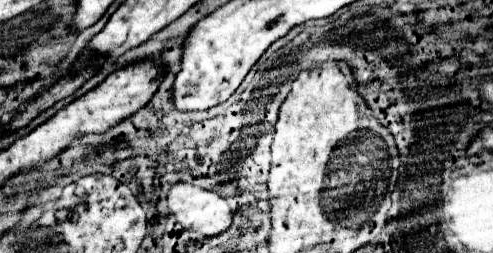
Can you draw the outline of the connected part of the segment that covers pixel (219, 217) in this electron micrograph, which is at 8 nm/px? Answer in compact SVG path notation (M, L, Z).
M176 184L168 194L168 208L184 228L218 236L232 226L232 210L220 194L192 184Z

